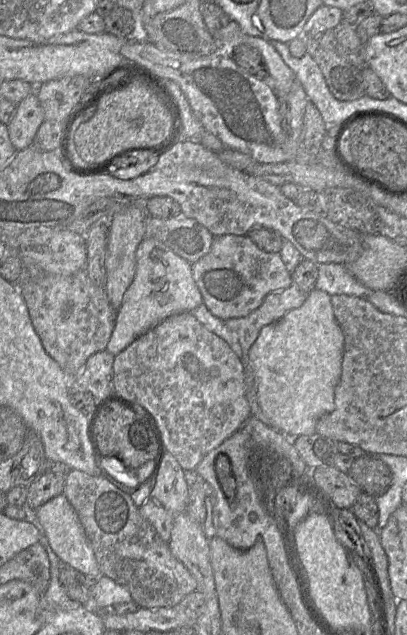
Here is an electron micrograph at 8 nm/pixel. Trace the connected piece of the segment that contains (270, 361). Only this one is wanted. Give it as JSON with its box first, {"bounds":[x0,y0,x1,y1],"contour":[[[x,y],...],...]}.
{"bounds":[248,288,344,437],"contour":[[[317,288],[307,294],[299,308],[260,330],[248,355],[256,380],[258,404],[271,427],[291,437],[316,433],[318,420],[335,409],[334,390],[341,376],[343,350],[344,335],[335,319],[331,296]]]}

